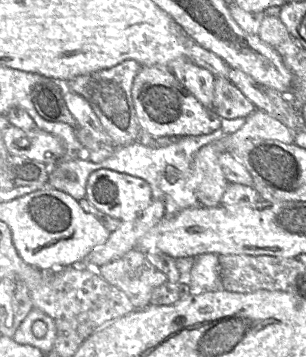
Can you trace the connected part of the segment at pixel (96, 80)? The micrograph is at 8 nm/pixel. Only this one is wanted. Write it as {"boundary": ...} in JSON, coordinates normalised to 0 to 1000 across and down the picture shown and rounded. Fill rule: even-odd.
{"boundary":[[[418,165],[373,188],[261,210],[216,230],[229,252],[284,280],[376,412],[448,398],[461,373],[428,269],[435,224],[458,190],[461,182],[448,171]]]}

